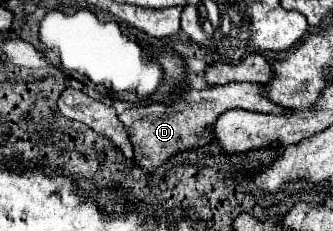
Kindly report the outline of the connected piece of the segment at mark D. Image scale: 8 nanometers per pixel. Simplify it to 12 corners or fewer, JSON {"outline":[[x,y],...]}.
{"outline":[[263,84],[189,90],[119,114],[135,166],[153,172],[209,144],[223,112],[281,114]]}

